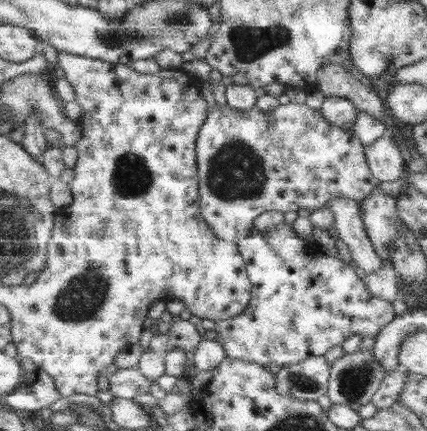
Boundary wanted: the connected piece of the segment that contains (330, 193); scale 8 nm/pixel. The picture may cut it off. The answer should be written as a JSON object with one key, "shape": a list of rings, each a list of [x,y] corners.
{"shape":[[[291,103],[277,106],[270,112],[264,112],[255,106],[246,110],[233,108],[231,104],[216,105],[209,109],[208,117],[205,118],[205,125],[201,126],[200,137],[196,144],[196,153],[198,156],[198,166],[200,167],[200,195],[202,202],[202,215],[205,221],[209,222],[209,226],[221,239],[229,240],[230,242],[239,243],[241,238],[247,237],[250,231],[254,228],[253,225],[263,213],[267,211],[283,211],[297,212],[300,216],[311,216],[313,212],[323,208],[325,203],[340,198],[351,200],[365,200],[372,194],[373,189],[377,189],[380,181],[373,176],[372,169],[369,168],[368,157],[365,152],[366,147],[361,142],[360,137],[353,130],[337,127],[322,115],[320,110],[311,109],[305,103]]]}

